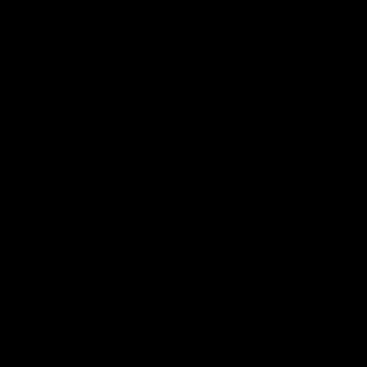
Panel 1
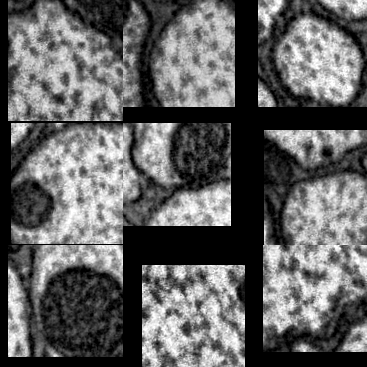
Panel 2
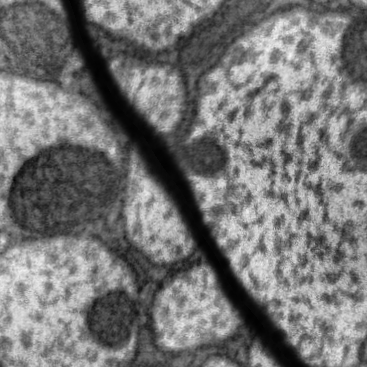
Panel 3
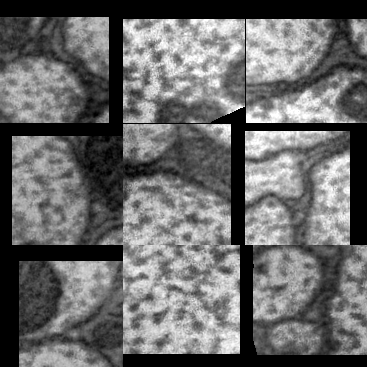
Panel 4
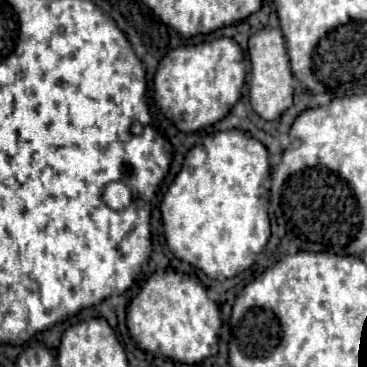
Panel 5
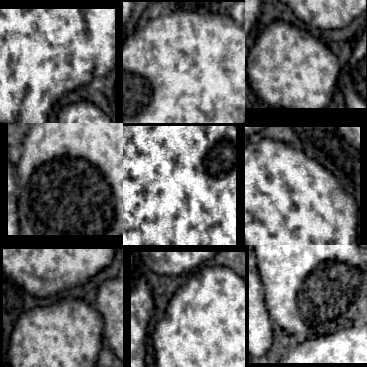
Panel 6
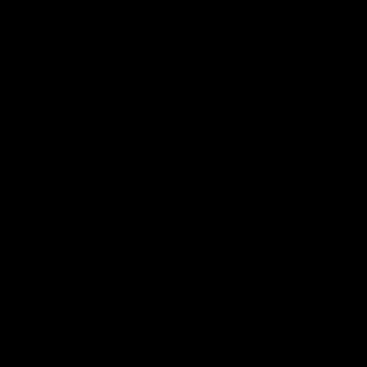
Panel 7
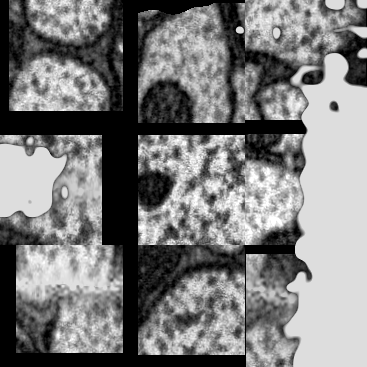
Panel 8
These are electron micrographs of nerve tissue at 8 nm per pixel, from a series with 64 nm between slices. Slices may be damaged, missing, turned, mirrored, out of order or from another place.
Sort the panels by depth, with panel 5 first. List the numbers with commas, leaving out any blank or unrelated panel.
5, 3, 6, 2, 4, 8

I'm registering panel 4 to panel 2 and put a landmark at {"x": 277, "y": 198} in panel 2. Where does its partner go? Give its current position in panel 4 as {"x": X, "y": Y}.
{"x": 170, "y": 159}

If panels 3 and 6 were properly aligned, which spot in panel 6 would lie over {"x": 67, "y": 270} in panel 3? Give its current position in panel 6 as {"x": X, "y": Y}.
{"x": 177, "y": 43}

